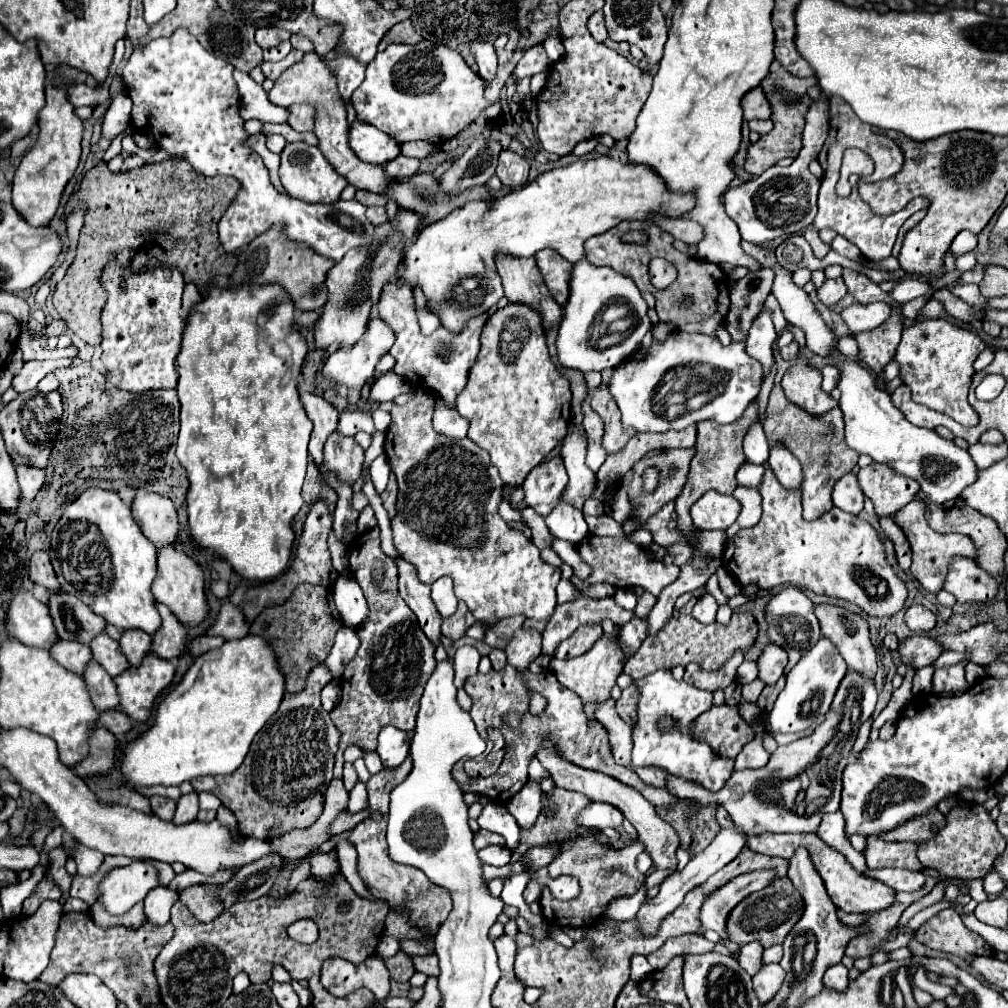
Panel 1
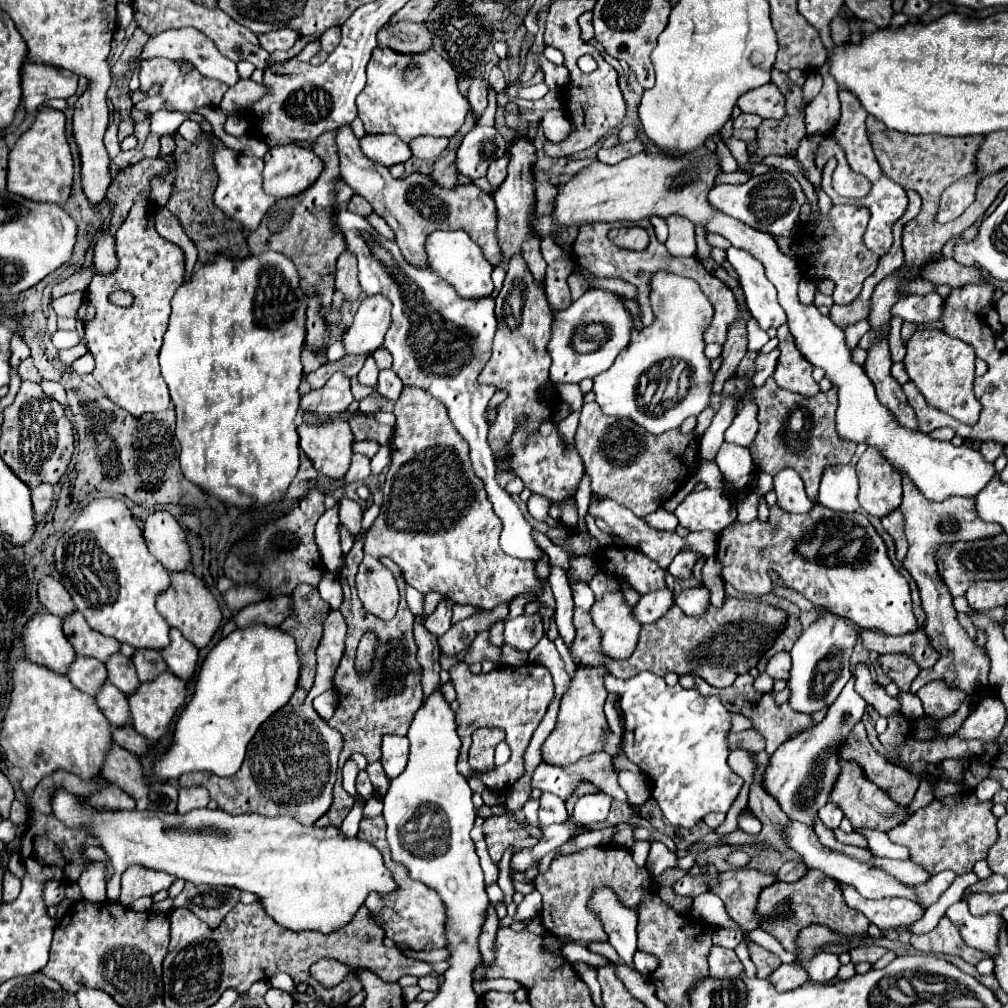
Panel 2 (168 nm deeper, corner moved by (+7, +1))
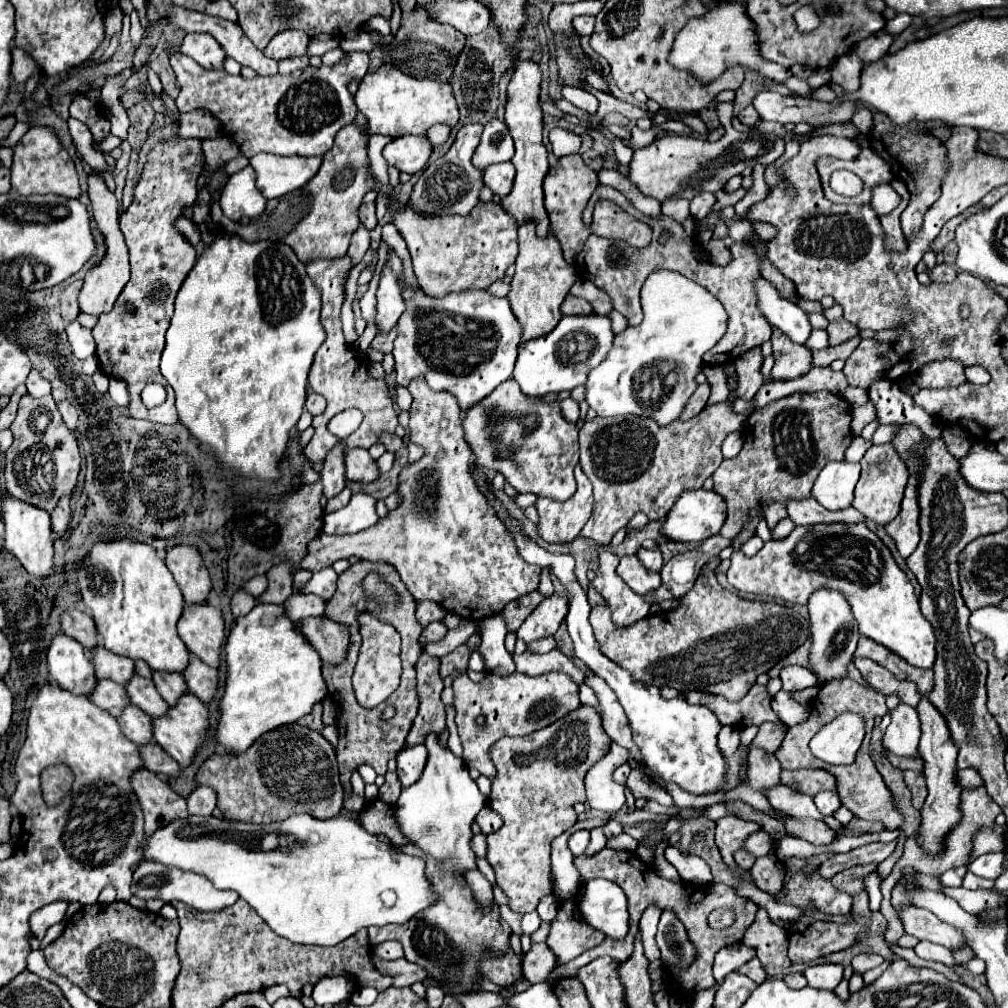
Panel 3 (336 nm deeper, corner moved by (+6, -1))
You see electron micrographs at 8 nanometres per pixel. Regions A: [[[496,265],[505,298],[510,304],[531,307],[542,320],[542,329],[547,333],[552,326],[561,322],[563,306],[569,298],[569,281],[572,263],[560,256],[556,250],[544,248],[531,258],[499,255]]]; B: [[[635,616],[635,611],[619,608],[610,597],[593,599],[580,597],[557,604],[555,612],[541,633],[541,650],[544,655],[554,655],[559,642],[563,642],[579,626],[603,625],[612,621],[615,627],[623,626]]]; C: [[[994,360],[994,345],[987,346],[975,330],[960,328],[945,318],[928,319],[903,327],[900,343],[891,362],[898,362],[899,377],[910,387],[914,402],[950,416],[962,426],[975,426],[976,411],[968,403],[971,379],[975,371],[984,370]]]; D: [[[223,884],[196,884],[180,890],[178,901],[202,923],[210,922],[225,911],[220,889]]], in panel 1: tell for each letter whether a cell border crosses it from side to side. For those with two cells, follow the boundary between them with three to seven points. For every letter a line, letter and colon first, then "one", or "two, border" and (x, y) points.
A: two, border (533, 257), (536, 269), (541, 276), (542, 284), (562, 307)
B: one
C: two, border (986, 346), (973, 360), (972, 367), (975, 370)
D: one

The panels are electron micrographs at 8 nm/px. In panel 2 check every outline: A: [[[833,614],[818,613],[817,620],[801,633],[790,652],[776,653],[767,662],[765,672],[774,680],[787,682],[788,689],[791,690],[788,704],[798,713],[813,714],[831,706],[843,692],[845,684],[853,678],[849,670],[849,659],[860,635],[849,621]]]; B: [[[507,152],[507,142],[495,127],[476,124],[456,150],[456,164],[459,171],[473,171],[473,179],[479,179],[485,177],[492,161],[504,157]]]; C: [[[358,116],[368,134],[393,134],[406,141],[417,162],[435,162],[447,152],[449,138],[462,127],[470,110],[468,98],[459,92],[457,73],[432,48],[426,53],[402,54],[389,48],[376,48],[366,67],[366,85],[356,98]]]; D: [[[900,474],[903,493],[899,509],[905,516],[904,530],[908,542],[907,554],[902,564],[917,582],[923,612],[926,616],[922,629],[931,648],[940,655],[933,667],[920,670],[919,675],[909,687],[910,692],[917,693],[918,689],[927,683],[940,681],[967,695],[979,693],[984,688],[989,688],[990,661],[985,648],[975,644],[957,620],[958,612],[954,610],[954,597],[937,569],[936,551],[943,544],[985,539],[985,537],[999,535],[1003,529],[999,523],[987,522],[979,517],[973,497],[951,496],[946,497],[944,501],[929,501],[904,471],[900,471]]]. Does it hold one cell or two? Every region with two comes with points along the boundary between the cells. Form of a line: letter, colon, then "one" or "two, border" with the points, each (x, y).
A: two, border (790, 652), (791, 668), (787, 682)
B: one
C: two, border (448, 138), (446, 136), (423, 134), (415, 136), (407, 143)
D: one

